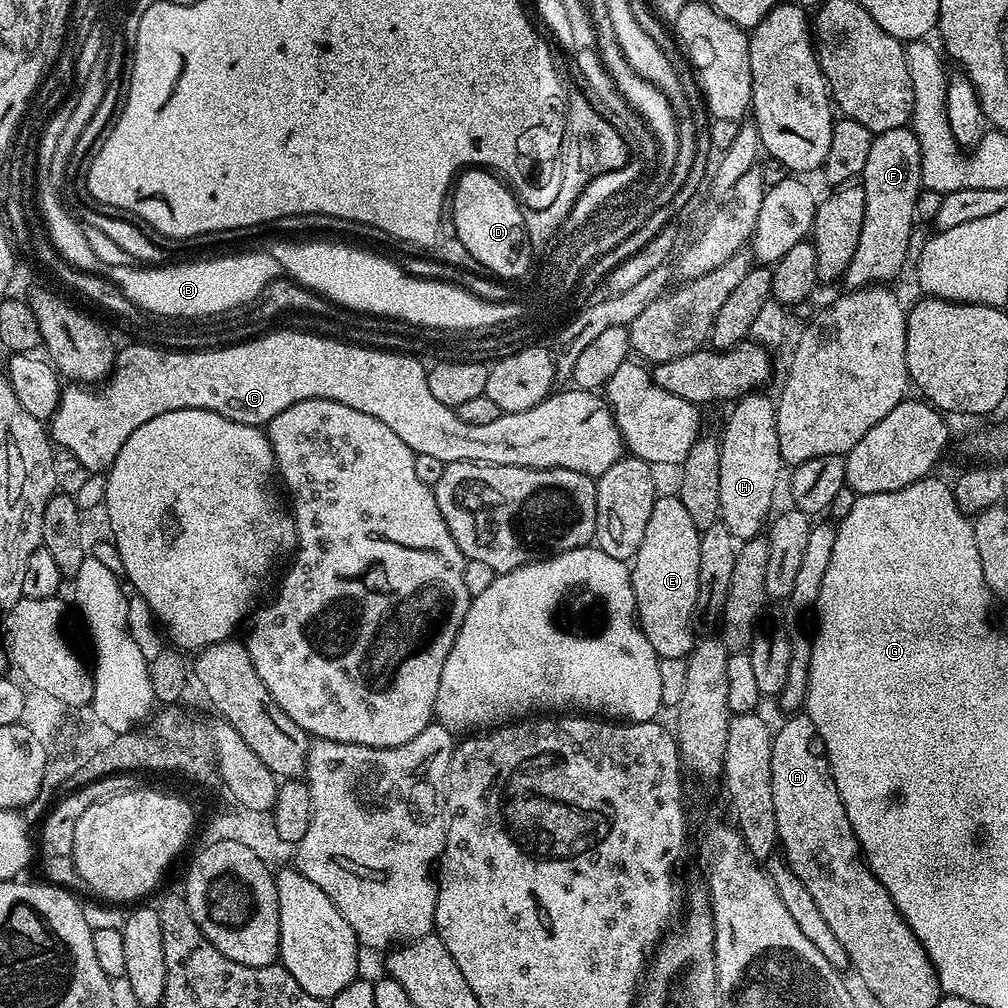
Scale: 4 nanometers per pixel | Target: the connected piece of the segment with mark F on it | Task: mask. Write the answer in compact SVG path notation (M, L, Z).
M911 127L895 128L875 133L872 137L870 155L866 158L862 177L868 216L862 218L862 238L858 238L858 246L854 250L854 258L850 258L850 266L845 270L842 284L845 289L884 286L904 268L908 260L908 247L912 244L912 227L918 224L916 219L916 203L922 191L920 182L920 143Z

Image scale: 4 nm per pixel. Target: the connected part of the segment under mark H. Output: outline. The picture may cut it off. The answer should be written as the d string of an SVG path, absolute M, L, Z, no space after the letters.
M764 394L742 396L731 405L732 413L724 424L724 436L719 437L720 520L740 542L761 535L765 531L773 515L772 499L775 498L776 487L780 484L780 468L785 467L778 446L776 406L773 397L760 395Z

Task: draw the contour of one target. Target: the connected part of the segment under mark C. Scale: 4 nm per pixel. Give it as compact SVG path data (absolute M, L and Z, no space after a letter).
M269 331L263 336L257 336L254 340L248 340L245 344L235 344L229 348L216 348L213 352L170 352L167 348L143 342L128 344L125 348L121 347L116 353L116 363L113 364L112 371L108 373L103 382L97 383L95 386L68 386L72 388L65 387L61 391L60 405L50 421L51 439L59 447L61 444L85 468L85 473L100 474L112 467L114 458L118 454L118 450L122 450L126 438L130 438L130 434L134 434L134 430L138 430L138 426L150 422L150 418L154 418L158 414L166 414L183 408L197 408L198 410L217 412L234 422L266 426L275 416L282 414L282 410L286 410L298 402L333 400L350 406L350 410L362 410L362 414L370 414L374 418L378 418L378 422L390 426L390 430L394 430L394 434L398 434L398 438L402 438L402 442L406 442L406 446L410 446L410 450L416 455L430 454L431 457L440 458L444 465L453 464L454 462L474 462L475 464L509 464L510 466L522 466L523 468L565 468L566 470L578 470L578 474L586 474L587 476L598 478L606 470L610 470L610 466L614 466L614 462L618 462L626 454L624 439L618 430L616 419L612 416L612 410L608 407L608 401L604 399L603 395L587 388L568 386L565 387L568 388L565 392L553 391L542 403L530 410L505 412L498 418L494 418L494 422L483 426L470 426L470 422L462 422L462 418L458 418L454 408L446 406L442 402L438 402L438 398L434 398L434 393L430 390L430 382L428 381L428 368L425 365L420 365L415 360L417 358L415 355L403 352L380 352L377 348L349 344L327 334L315 336L312 332L271 332Z

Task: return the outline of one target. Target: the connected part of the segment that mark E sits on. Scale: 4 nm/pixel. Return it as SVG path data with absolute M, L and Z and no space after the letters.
M657 495L654 510L650 510L650 522L646 522L646 534L642 534L642 546L638 546L630 561L640 629L661 660L687 658L698 639L697 633L692 633L692 615L700 604L700 534L701 529L694 526L679 495Z

